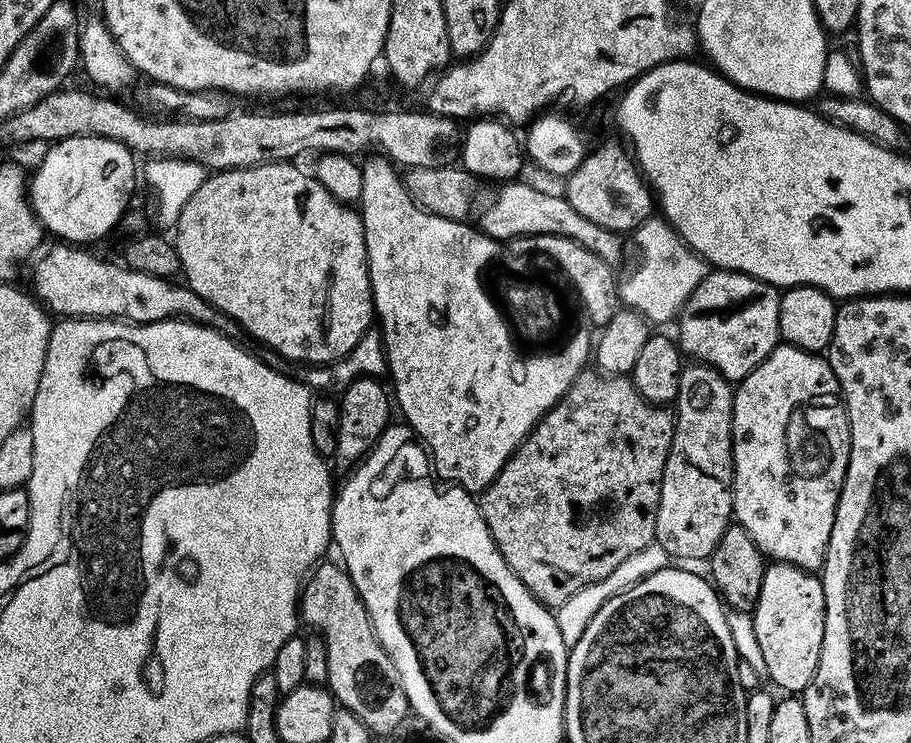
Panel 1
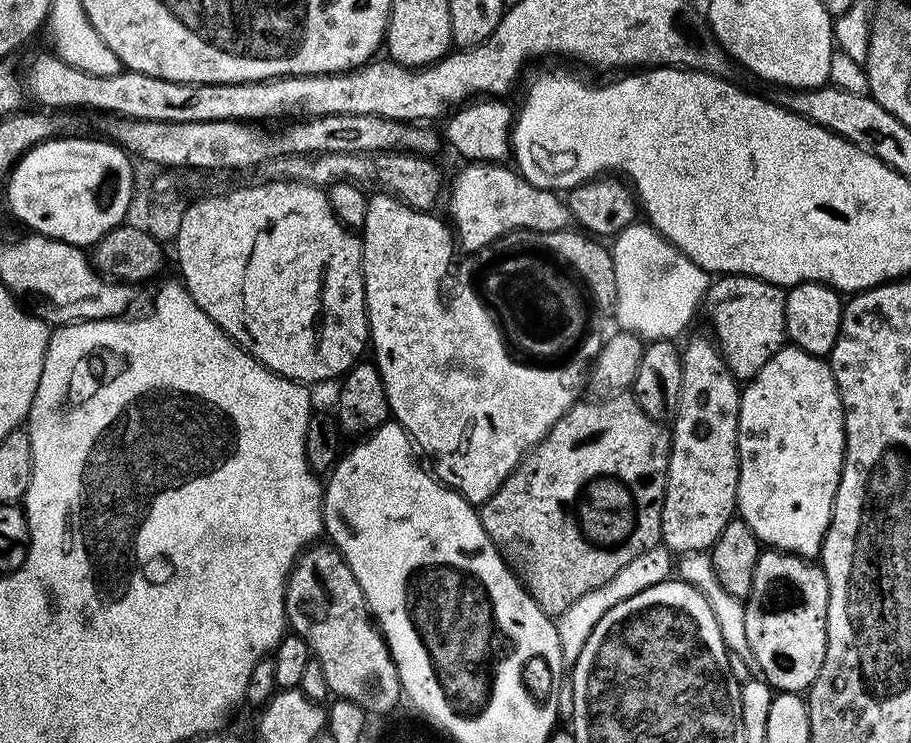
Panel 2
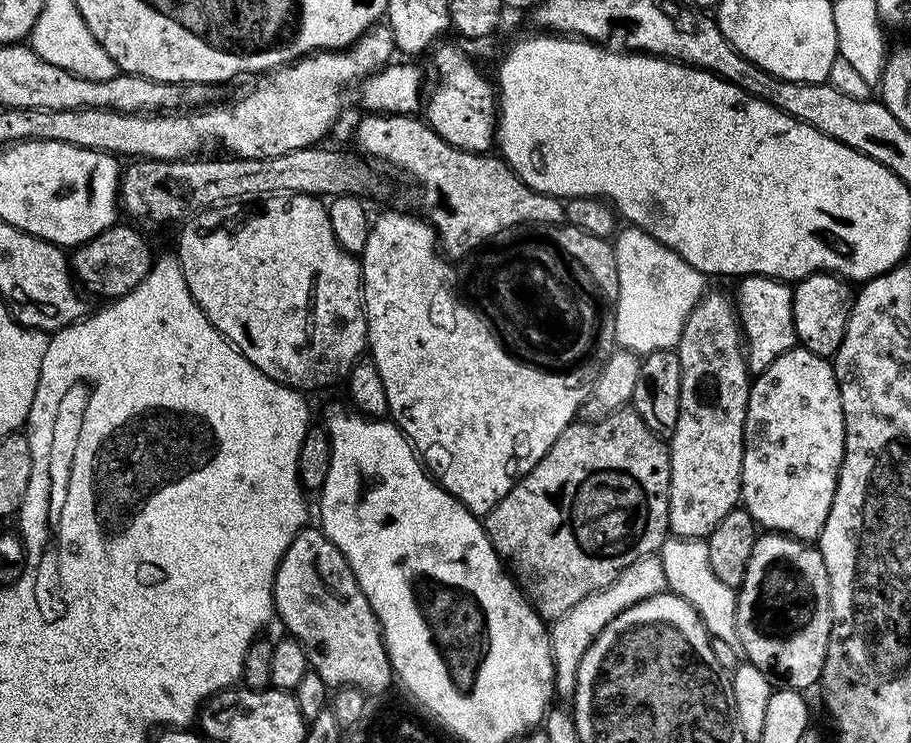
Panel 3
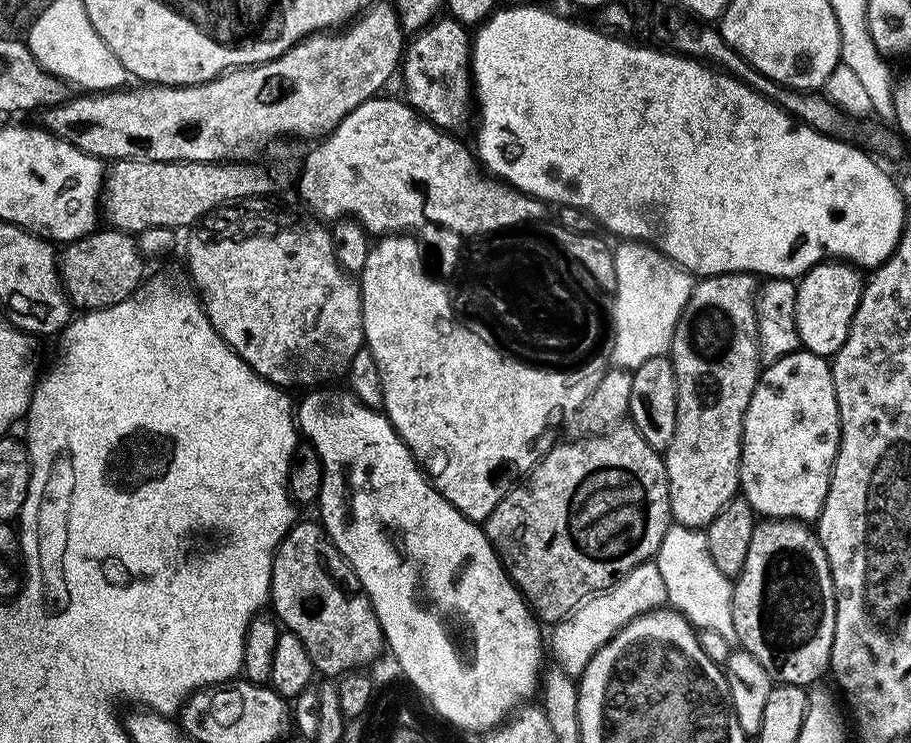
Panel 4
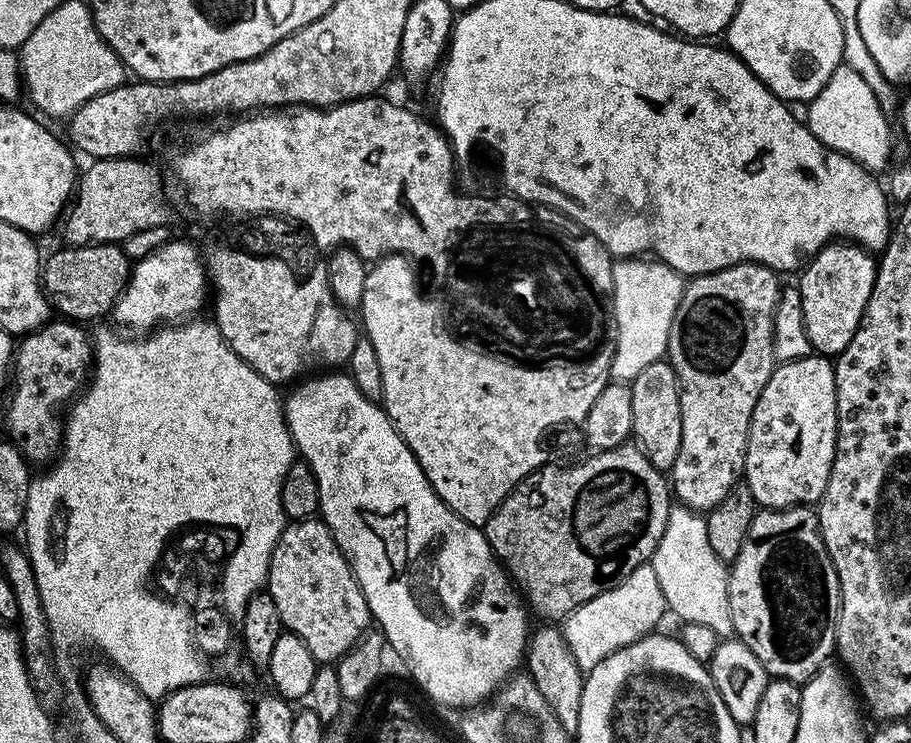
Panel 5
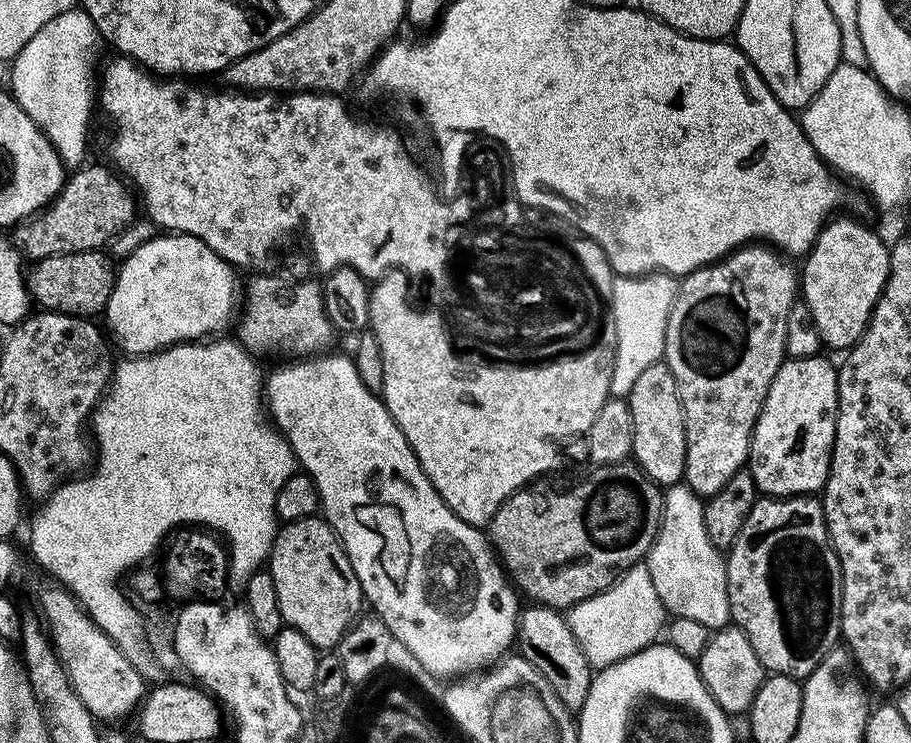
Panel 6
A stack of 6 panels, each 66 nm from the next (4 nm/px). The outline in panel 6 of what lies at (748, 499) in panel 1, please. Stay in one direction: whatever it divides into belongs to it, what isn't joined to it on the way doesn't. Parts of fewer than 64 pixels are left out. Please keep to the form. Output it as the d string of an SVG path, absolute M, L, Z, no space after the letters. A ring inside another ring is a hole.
M823 355L811 356L810 358L785 359L784 364L774 374L774 382L770 382L770 390L766 394L766 402L758 414L758 422L752 431L752 441L748 451L746 471L754 478L757 493L764 496L811 496L824 491L824 483L828 480L828 467L832 461L832 447L834 446L834 434L836 433L836 399L838 398L838 386L836 385L837 369L830 361L824 360Z

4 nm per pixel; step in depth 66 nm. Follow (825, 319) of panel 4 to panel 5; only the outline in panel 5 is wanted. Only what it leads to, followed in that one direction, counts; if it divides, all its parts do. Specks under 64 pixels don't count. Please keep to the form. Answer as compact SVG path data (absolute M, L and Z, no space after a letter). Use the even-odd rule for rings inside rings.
M830 242L804 265L798 287L813 353L835 358L850 346L850 338L854 338L854 330L862 322L866 302L870 302L870 290L874 290L877 263L869 249L855 242Z

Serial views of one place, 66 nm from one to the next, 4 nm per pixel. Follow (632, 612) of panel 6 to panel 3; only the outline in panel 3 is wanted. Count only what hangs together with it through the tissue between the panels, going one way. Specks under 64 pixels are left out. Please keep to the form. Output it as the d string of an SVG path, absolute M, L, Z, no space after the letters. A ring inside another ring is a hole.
M659 555L643 556L638 558L622 574L618 574L616 581L578 602L574 610L570 610L562 618L551 621L550 646L552 647L552 661L554 662L554 674L556 675L556 696L559 699L571 701L576 694L576 679L578 678L578 666L582 662L582 654L590 650L594 638L602 634L602 630L622 610L634 606L639 600L645 600L651 596L657 596L659 592L669 591L666 580L666 572L663 569Z

